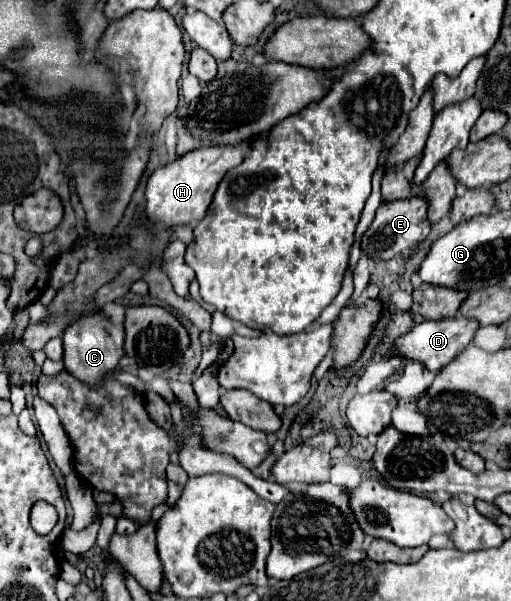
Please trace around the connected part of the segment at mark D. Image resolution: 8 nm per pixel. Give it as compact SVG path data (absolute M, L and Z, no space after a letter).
M454 317L454 319L440 319L440 321L426 321L416 325L410 333L402 335L396 343L394 349L400 357L406 359L416 359L426 365L430 371L438 371L444 365L448 365L458 353L462 353L474 339L478 331L478 321L466 319L466 317Z

